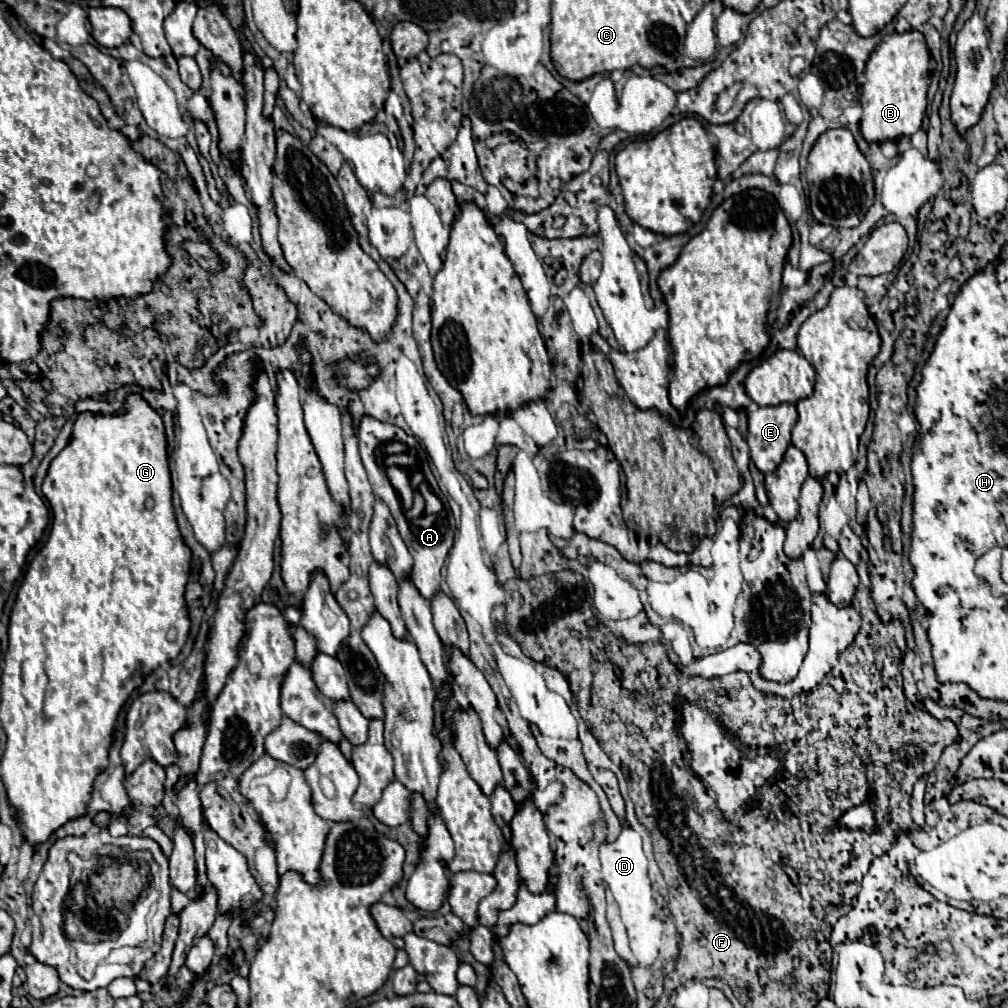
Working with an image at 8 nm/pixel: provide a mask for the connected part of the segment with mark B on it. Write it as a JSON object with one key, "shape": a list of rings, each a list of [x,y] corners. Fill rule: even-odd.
{"shape":[[[919,31],[893,33],[885,37],[865,63],[865,85],[861,87],[863,115],[859,121],[861,135],[867,143],[897,141],[921,129],[927,107],[929,87],[929,49]]]}

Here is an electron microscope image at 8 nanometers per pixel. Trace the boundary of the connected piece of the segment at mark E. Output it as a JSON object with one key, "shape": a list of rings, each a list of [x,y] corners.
{"shape":[[[795,405],[759,407],[749,413],[747,443],[751,449],[751,461],[761,473],[771,473],[783,461],[787,447],[791,445],[791,429],[797,421]]]}

